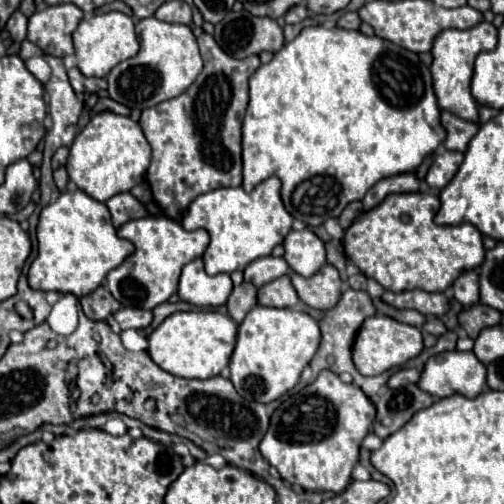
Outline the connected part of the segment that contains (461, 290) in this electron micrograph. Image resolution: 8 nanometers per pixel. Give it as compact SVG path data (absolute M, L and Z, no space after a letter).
M468 271L464 275L460 275L454 285L454 297L456 301L460 301L464 307L472 307L480 301L480 291L478 291L478 273L476 271Z

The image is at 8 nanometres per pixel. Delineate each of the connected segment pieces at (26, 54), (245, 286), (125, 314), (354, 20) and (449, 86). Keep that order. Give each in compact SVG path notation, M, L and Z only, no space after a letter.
M22 41L22 51L20 51L20 57L26 61L26 59L30 59L30 57L34 57L34 55L44 57L46 53L44 53L40 47L36 47L34 43L30 43L30 41Z
M242 283L238 287L234 287L226 307L228 307L228 313L230 317L236 321L236 323L242 323L242 319L246 317L246 313L258 303L258 287L252 285L252 283Z
M124 307L114 313L120 329L146 329L152 323L152 311L140 307Z
M344 13L340 19L338 19L338 25L342 27L342 29L358 29L360 27L360 17L358 17L358 13Z
M478 23L472 29L446 29L434 39L432 47L432 79L434 79L434 91L438 97L438 105L444 111L456 113L464 121L476 121L478 123L478 103L472 97L470 91L470 81L472 81L472 71L474 71L474 59L482 51L492 51L498 43L498 29L492 23Z

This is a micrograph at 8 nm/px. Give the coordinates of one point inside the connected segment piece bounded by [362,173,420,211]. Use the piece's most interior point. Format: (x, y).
(407, 183)

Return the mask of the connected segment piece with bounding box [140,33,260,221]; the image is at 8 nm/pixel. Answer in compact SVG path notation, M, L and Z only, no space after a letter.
M202 33L198 37L198 47L204 59L204 69L198 79L188 87L186 93L174 97L172 101L162 101L152 109L144 109L140 117L140 127L152 147L152 163L148 167L148 183L156 205L164 215L178 221L188 205L202 193L220 187L238 187L242 183L242 149L240 149L240 127L248 105L248 79L258 69L260 59L256 55L242 61L226 55L212 35Z

